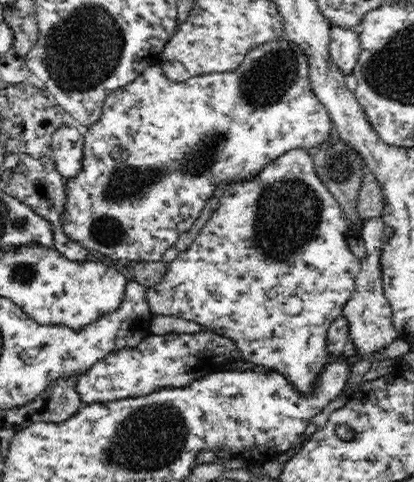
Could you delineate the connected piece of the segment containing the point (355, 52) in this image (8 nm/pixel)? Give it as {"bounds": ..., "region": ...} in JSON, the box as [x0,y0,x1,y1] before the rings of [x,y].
{"bounds":[329,26,361,77],"region":[[[331,26],[329,58],[330,63],[338,68],[340,74],[346,77],[353,73],[360,52],[361,47],[356,31]]]}

